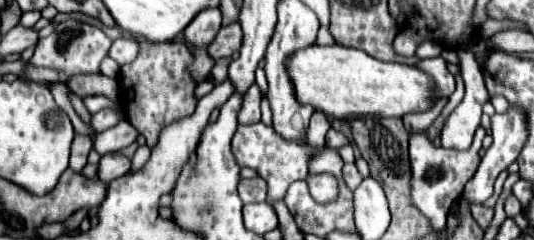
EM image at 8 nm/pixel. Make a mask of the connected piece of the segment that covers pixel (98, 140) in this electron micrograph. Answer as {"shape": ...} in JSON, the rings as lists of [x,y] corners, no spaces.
{"shape":[[[123,120],[121,124],[117,124],[109,130],[97,132],[95,140],[93,140],[93,148],[95,148],[95,152],[99,152],[103,156],[109,152],[119,152],[121,148],[135,142],[135,138],[137,138],[137,130],[127,120]]]}

